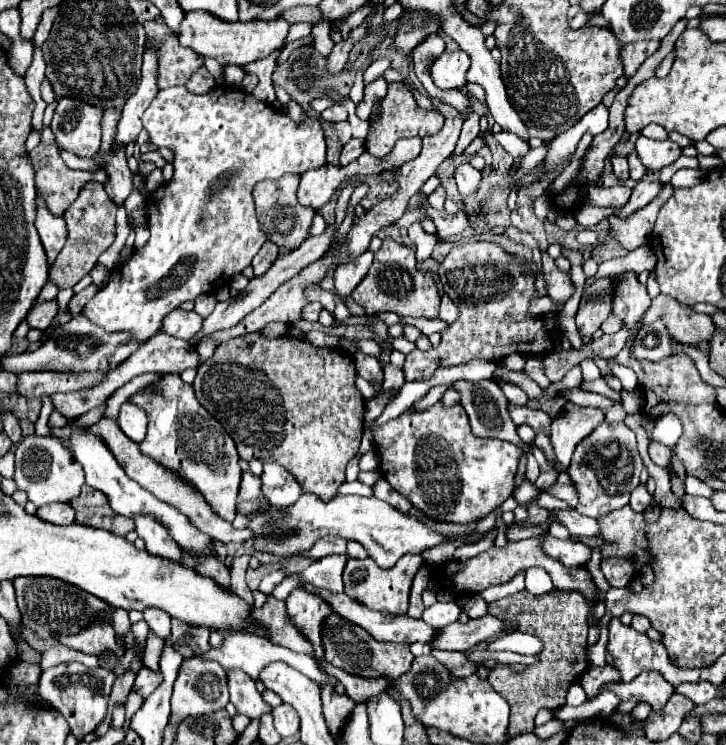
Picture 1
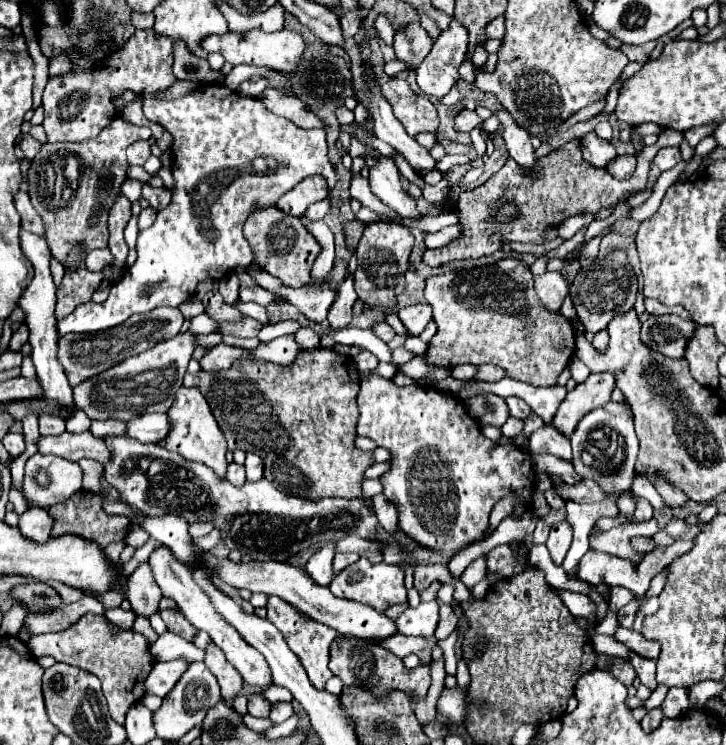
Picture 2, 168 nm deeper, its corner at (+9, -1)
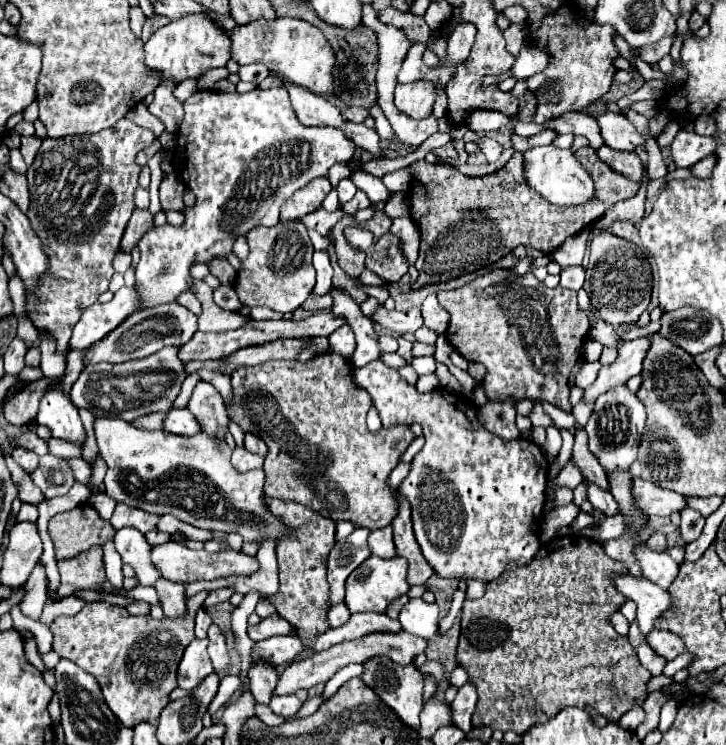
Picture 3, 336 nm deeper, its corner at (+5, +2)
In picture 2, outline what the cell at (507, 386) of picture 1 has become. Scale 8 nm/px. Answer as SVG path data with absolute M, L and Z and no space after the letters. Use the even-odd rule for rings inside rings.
M507 397L505 401L507 401L507 405L509 405L511 417L517 417L517 419L527 419L527 417L533 413L533 411L531 411L531 407L529 407L523 399L519 399L519 397Z

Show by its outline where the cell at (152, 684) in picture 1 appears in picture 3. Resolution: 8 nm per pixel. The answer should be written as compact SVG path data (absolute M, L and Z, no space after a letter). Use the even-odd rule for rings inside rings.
M193 640L177 668L177 686L183 690L195 688L209 672L213 672L211 660L207 656L207 640Z

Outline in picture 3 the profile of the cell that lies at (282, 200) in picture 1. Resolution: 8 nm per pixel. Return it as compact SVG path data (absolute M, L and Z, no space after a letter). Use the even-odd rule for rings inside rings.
M299 220L279 222L271 228L257 226L247 234L249 258L243 260L243 268L235 280L235 292L247 306L267 306L279 314L291 312L311 294L315 286L315 268L311 264L313 244L307 234L307 226Z

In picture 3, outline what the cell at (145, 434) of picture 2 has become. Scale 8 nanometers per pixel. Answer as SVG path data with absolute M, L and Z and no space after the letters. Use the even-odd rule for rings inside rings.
M173 408L167 412L165 420L163 420L163 428L165 432L173 432L179 436L193 436L199 432L197 428L197 420L193 420L193 414L187 408Z

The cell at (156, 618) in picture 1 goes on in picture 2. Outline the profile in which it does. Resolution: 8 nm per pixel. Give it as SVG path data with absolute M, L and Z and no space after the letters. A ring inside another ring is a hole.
M139 563L137 569L127 579L127 599L137 615L151 617L157 613L157 603L161 601L161 589L157 587L149 563Z

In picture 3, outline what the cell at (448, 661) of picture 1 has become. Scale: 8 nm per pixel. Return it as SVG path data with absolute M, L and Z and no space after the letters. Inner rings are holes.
M373 656L371 660L363 662L363 674L359 676L389 708L397 712L397 716L409 724L411 728L419 728L419 712L423 704L423 674L413 666L401 666L387 656Z

